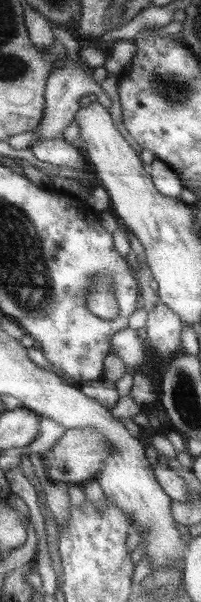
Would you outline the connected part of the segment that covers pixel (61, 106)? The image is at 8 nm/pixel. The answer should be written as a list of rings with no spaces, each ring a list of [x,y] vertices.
[[[80,58],[78,62],[82,64],[79,67],[77,67],[74,62],[66,60],[62,67],[54,69],[54,71],[49,74],[45,83],[45,92],[43,95],[44,110],[42,110],[42,118],[40,118],[38,126],[32,131],[36,133],[36,138],[28,144],[28,149],[31,149],[36,141],[48,140],[56,136],[61,136],[62,130],[73,120],[76,111],[80,108],[80,102],[78,100],[83,96],[94,94],[97,97],[96,102],[100,103],[100,106],[104,108],[110,107],[110,99],[103,94],[99,84],[91,77],[88,65]]]

